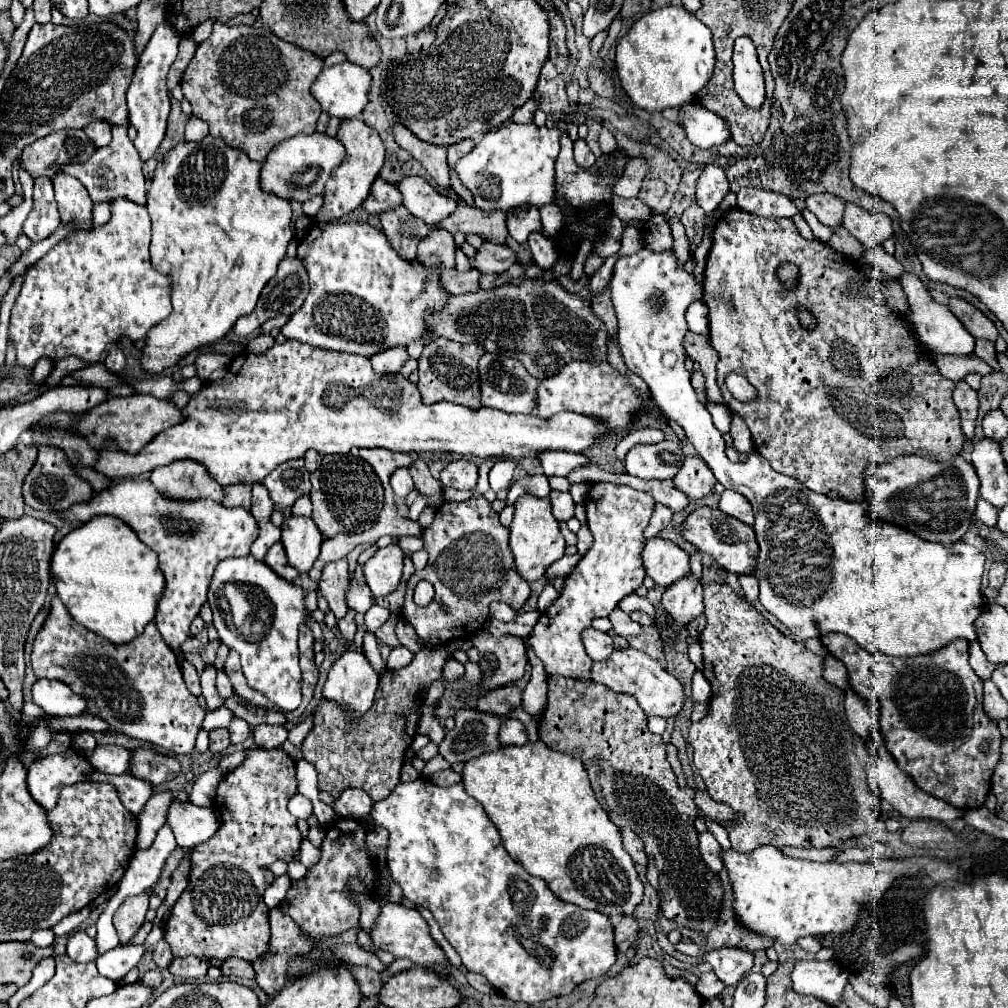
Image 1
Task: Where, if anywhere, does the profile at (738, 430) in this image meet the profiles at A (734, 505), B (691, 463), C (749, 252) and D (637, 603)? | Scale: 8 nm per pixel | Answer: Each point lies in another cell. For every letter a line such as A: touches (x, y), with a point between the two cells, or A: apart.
A: apart
B: apart
C: touches (746, 426)
D: apart

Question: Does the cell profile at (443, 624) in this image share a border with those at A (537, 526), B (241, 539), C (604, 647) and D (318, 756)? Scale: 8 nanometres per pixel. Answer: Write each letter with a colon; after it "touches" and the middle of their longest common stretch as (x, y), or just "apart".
A: touches (514, 558)
B: apart
C: apart
D: touches (434, 646)

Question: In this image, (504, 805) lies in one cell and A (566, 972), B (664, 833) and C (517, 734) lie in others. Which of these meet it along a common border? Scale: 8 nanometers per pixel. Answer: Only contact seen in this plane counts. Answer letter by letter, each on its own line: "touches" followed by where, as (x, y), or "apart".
A: touches (520, 863)
B: touches (587, 777)
C: touches (515, 744)

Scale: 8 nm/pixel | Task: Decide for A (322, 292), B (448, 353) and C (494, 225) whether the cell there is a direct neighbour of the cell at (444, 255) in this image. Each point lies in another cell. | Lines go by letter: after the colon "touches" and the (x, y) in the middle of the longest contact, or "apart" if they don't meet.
A: touches (428, 264)
B: apart
C: touches (446, 230)

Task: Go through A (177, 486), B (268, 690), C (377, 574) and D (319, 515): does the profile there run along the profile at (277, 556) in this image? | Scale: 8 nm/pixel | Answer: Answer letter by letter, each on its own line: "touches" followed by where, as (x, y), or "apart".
A: apart
B: touches (275, 572)
C: apart
D: apart

